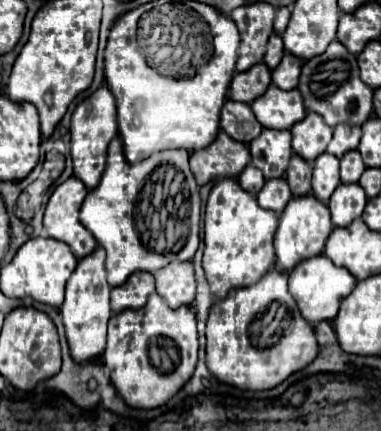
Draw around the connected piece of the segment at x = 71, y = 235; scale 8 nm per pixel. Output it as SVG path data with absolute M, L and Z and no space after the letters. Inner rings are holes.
M70 176L66 182L56 186L44 212L44 228L48 230L50 238L66 242L76 258L84 258L96 248L96 238L78 220L86 194L88 190L82 180Z

